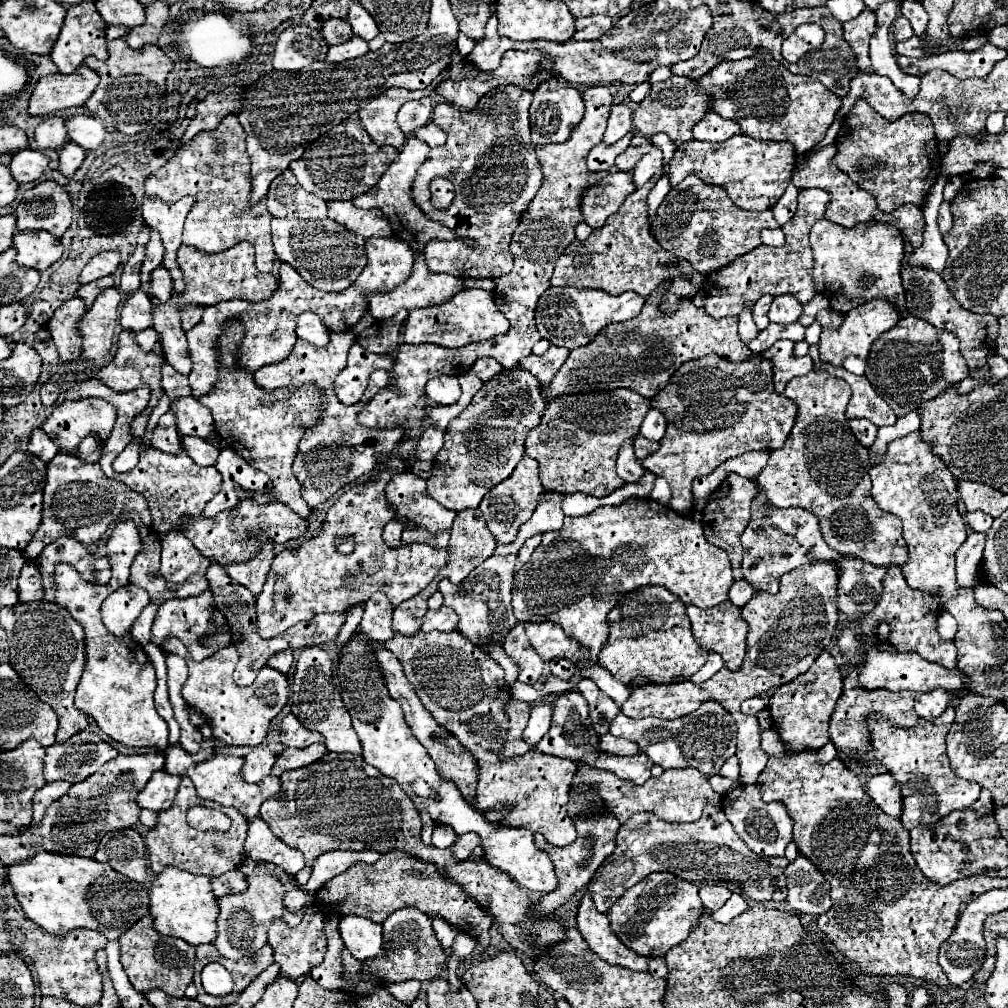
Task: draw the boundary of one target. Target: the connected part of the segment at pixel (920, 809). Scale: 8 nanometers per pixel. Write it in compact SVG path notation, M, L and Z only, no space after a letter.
M947 707L935 721L919 719L915 727L891 725L883 715L867 715L867 725L871 733L871 745L875 759L887 767L903 793L903 815L901 823L905 829L917 825L933 825L951 811L969 809L973 801L979 799L981 787L977 783L965 781L953 773L945 753L945 735L955 719L955 709Z

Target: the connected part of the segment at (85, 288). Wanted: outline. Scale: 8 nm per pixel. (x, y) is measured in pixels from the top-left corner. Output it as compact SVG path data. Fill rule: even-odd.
M109 275L109 277L101 277L101 279L93 281L93 283L81 285L81 287L79 287L79 291L77 291L77 295L83 299L85 307L89 309L89 307L93 305L95 297L97 297L103 289L107 289L107 287L111 287L111 285L113 285L113 277L111 277L111 275Z

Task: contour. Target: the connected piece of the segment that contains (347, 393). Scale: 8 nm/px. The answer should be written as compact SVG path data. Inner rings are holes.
M353 343L347 359L347 367L335 379L337 399L345 405L359 402L367 389L369 375L377 369L391 371L393 359L389 355L375 355L365 351L359 343Z

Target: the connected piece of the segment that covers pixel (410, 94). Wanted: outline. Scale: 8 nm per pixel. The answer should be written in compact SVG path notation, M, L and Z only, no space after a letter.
M449 71L439 73L437 79L429 87L425 87L423 91L387 89L385 93L381 93L373 101L369 101L363 107L363 113L359 111L359 117L361 117L365 131L373 139L373 143L379 147L385 147L385 145L391 145L395 149L403 147L405 145L405 133L399 129L397 119L395 119L399 107L411 99L421 99L425 95L431 95L437 89L437 85L441 81L445 81L445 77L449 77Z

